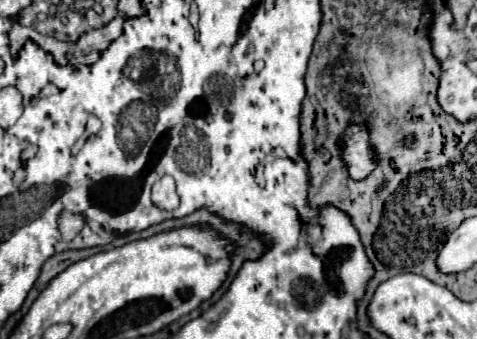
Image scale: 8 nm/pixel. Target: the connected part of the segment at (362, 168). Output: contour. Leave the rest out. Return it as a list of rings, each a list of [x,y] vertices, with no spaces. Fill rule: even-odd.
[[[348,128],[344,136],[344,144],[346,144],[346,162],[350,166],[350,174],[356,180],[364,178],[372,170],[366,128]]]

